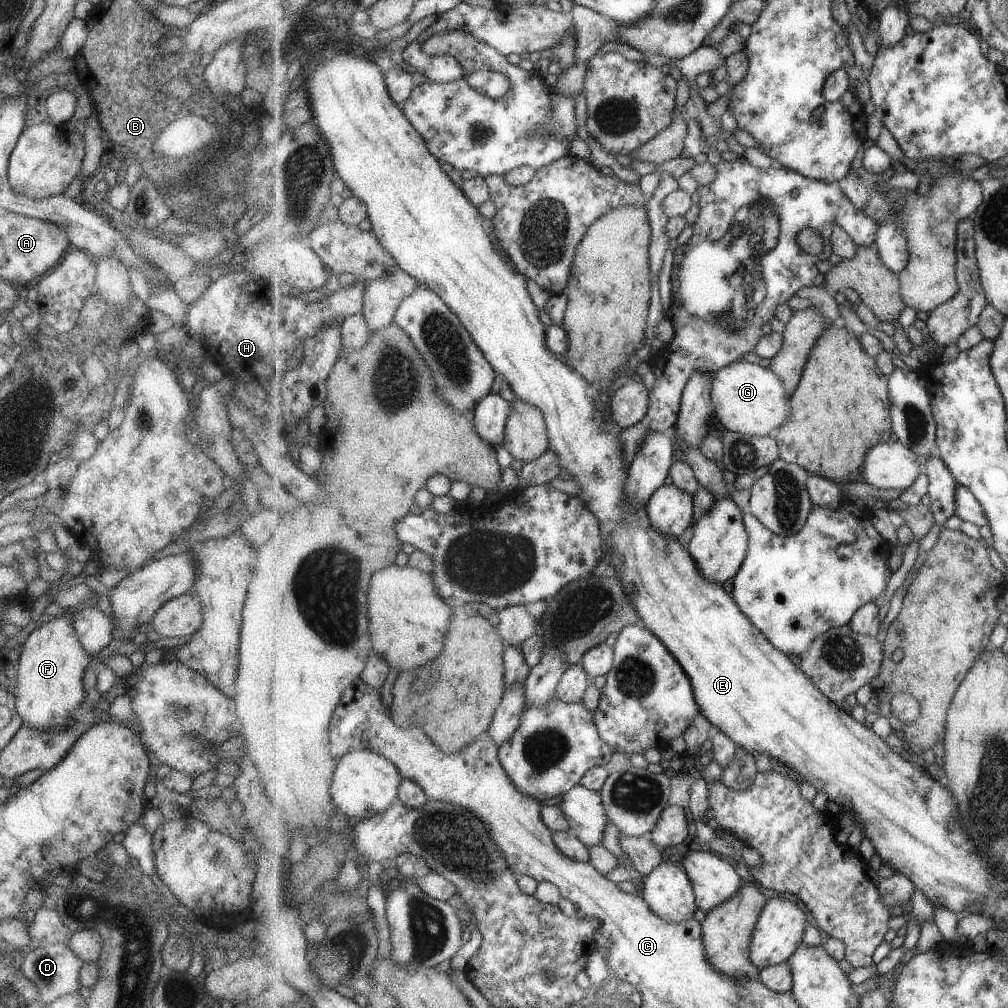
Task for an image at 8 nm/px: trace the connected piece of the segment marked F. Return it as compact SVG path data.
M71 607L61 609L61 612L54 618L41 622L28 634L21 646L16 671L14 705L21 722L25 722L23 725L29 725L31 728L39 730L62 729L72 719L69 713L79 707L86 695L81 680L83 680L85 667L92 665L93 656L85 652L77 638L75 629L72 627L73 611Z

